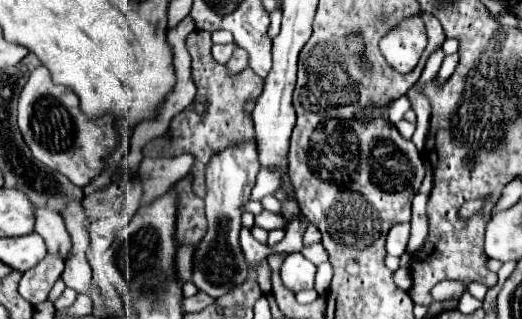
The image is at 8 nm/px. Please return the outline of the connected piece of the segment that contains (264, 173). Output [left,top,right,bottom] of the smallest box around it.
[251,167,284,201]

